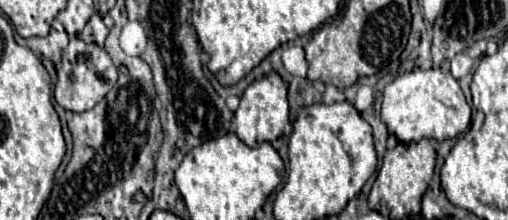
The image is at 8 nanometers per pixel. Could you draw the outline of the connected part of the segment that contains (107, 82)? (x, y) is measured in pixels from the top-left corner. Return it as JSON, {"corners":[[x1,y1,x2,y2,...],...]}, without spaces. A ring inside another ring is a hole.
{"corners":[[72,38,62,54,62,68,58,72,58,82,54,88,56,102,70,112,86,112,94,108,116,84,118,72,112,64,108,52,98,44,86,44,80,38]]}

